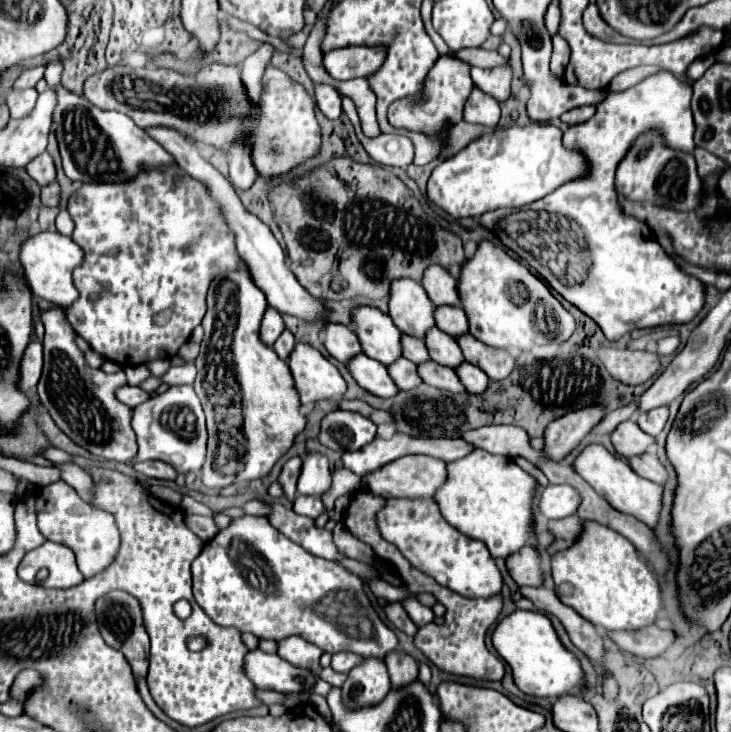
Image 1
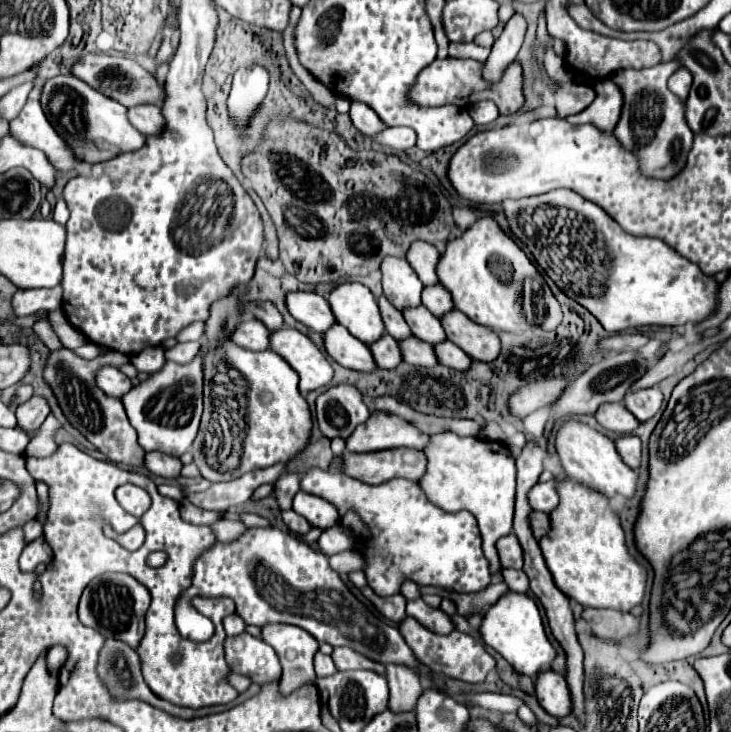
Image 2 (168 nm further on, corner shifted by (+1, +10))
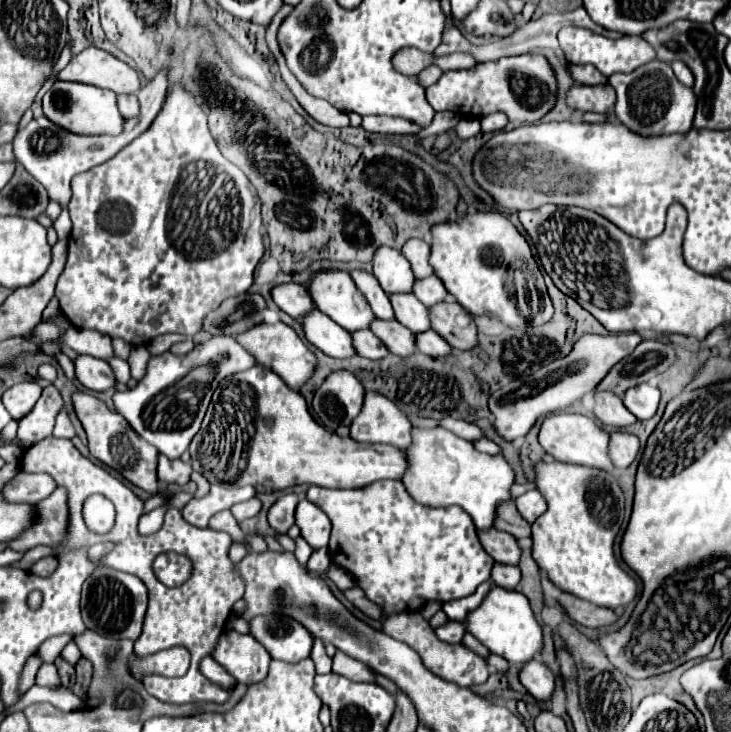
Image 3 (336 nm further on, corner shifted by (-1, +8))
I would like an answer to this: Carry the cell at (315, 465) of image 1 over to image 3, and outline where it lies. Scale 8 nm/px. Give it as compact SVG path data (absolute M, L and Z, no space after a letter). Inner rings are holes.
M377 480L357 490L329 490L311 486L307 500L321 508L333 524L329 540L331 560L355 578L365 596L383 610L383 616L417 612L423 602L431 600L449 602L465 598L473 594L481 582L489 580L489 572L495 560L491 560L491 556L483 550L471 516L459 506L421 506L411 496L407 496L407 490L399 480Z

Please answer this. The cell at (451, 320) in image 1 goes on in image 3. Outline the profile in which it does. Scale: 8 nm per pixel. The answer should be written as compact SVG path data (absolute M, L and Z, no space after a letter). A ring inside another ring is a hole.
M431 274L431 276L427 276L427 280L415 280L413 294L429 308L431 304L443 302L447 296L447 290L445 290L443 282L435 274Z

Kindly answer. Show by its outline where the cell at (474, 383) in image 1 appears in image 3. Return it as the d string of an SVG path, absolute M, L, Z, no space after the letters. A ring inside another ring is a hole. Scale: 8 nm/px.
M419 332L415 334L415 346L419 352L427 354L427 356L445 356L451 352L451 346L437 334L437 332Z

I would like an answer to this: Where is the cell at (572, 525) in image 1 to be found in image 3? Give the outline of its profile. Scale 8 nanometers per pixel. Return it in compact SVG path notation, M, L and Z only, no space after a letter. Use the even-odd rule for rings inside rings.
M509 500L509 502L501 502L501 504L499 504L493 526L495 526L497 530L509 532L509 534L515 536L515 538L531 536L531 526L521 518L521 514L517 512L513 500Z

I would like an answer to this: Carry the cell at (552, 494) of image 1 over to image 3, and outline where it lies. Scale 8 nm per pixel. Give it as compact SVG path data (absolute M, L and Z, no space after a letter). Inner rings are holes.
M529 490L519 498L515 498L515 506L523 516L523 520L527 520L529 524L533 524L547 510L547 504L537 490Z

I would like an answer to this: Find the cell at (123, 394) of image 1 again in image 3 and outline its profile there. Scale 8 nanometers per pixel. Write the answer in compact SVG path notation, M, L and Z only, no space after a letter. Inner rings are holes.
M77 356L73 360L75 364L75 374L77 374L77 380L89 388L89 390L109 390L115 386L115 378L113 378L113 372L111 368L107 366L105 360L99 360L99 358L93 358L93 356Z

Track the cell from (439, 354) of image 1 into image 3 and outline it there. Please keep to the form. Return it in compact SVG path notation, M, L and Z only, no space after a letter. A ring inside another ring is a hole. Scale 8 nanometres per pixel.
M395 294L389 296L391 306L395 310L395 320L407 326L411 332L425 332L431 328L429 310L415 298L415 294Z

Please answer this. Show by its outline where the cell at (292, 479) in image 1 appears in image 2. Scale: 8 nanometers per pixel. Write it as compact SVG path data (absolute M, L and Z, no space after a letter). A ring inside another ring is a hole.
M293 472L279 476L279 480L275 482L275 496L279 500L281 510L291 508L291 500L297 492L299 492L299 476L293 474Z

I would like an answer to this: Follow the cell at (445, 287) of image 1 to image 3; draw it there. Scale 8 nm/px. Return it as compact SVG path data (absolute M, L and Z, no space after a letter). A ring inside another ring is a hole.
M411 238L411 240L407 240L407 244L403 246L401 252L409 260L415 278L425 278L425 276L431 276L433 274L433 268L429 266L431 246L425 240Z

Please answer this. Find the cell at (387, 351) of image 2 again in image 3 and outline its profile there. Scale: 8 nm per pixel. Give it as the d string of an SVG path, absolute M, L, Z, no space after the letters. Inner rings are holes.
M359 330L359 332L351 334L351 338L353 338L353 344L355 344L355 352L363 358L379 360L379 358L387 356L385 344L371 330Z

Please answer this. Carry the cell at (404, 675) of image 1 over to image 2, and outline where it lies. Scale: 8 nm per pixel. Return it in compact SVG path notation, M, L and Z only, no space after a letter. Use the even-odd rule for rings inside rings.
M387 664L387 682L389 682L389 706L393 710L413 710L417 698L421 696L421 682L415 668L405 664Z

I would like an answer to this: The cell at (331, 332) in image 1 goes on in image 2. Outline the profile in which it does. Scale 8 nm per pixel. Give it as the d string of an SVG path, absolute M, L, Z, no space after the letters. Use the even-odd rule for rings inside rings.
M291 292L287 296L287 308L295 320L319 334L325 334L337 324L329 302L315 292Z

